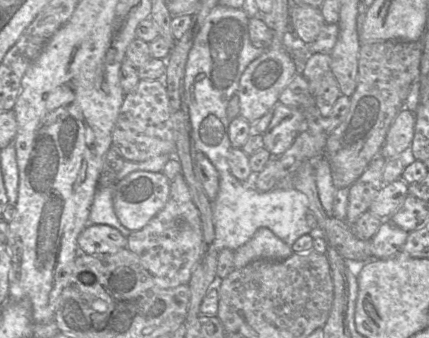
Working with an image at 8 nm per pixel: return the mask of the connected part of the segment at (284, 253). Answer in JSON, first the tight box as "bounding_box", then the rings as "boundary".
{"bounding_box":[234,229,293,268],"boundary":[[[258,229],[252,238],[234,253],[234,268],[242,268],[258,259],[283,261],[293,254],[291,246],[279,239],[270,229]]]}

